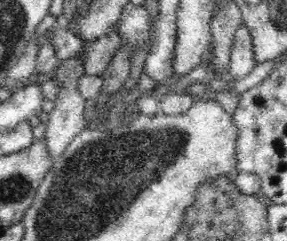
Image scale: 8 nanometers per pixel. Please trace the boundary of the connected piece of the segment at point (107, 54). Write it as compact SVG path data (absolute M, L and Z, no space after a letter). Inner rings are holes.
M115 28L107 36L88 42L84 46L83 71L88 75L101 76L121 42L121 37Z

